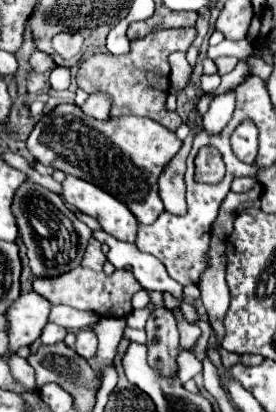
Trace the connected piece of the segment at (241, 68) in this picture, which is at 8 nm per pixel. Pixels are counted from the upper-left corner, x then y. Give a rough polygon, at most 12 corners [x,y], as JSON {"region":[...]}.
{"region":[[246,59],[238,67],[222,75],[220,89],[215,95],[223,94],[228,87],[242,81],[242,75],[248,71]]}

